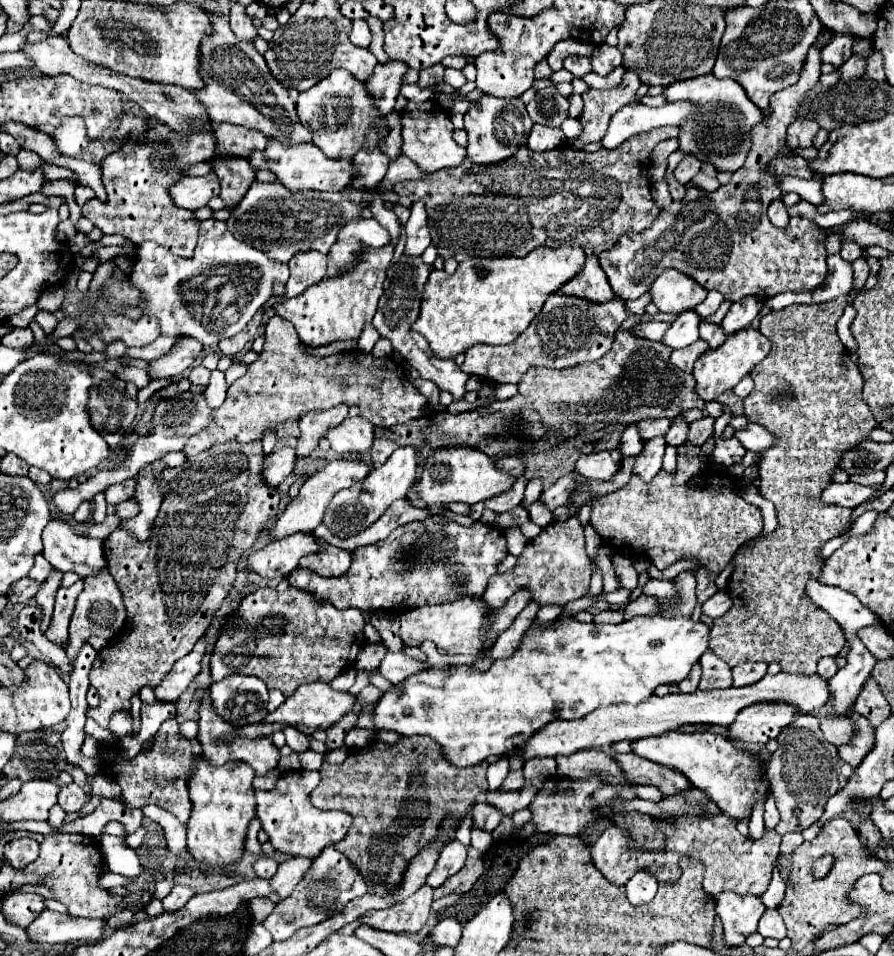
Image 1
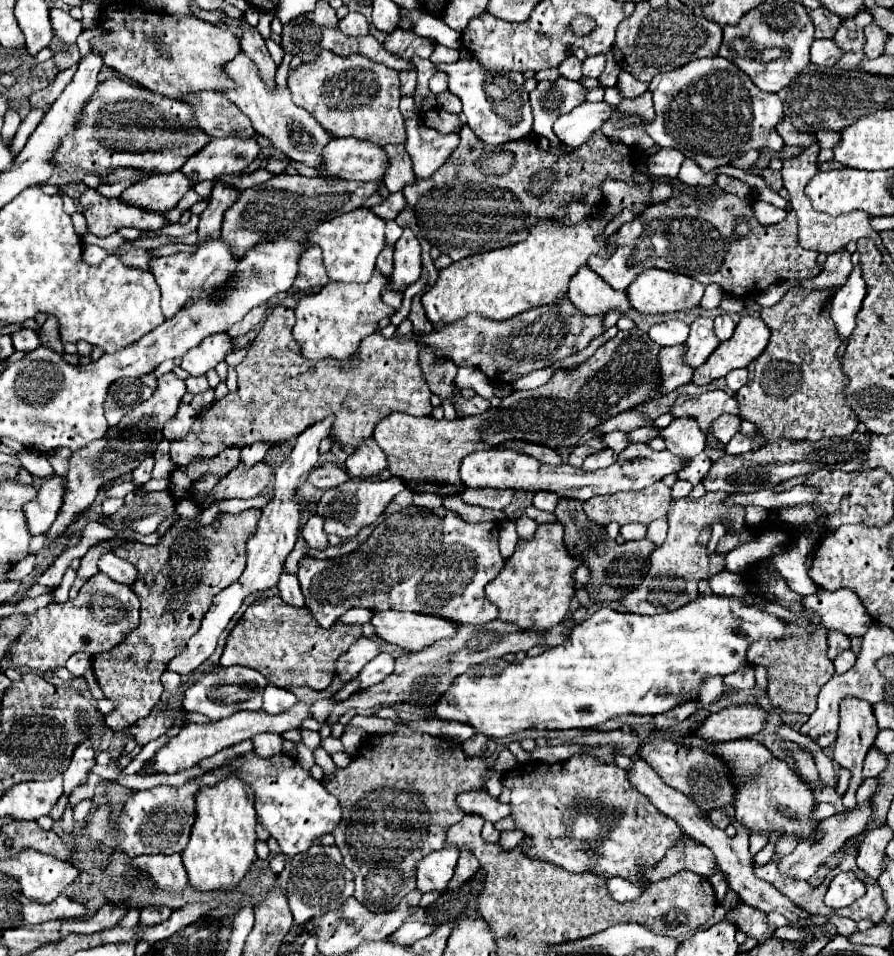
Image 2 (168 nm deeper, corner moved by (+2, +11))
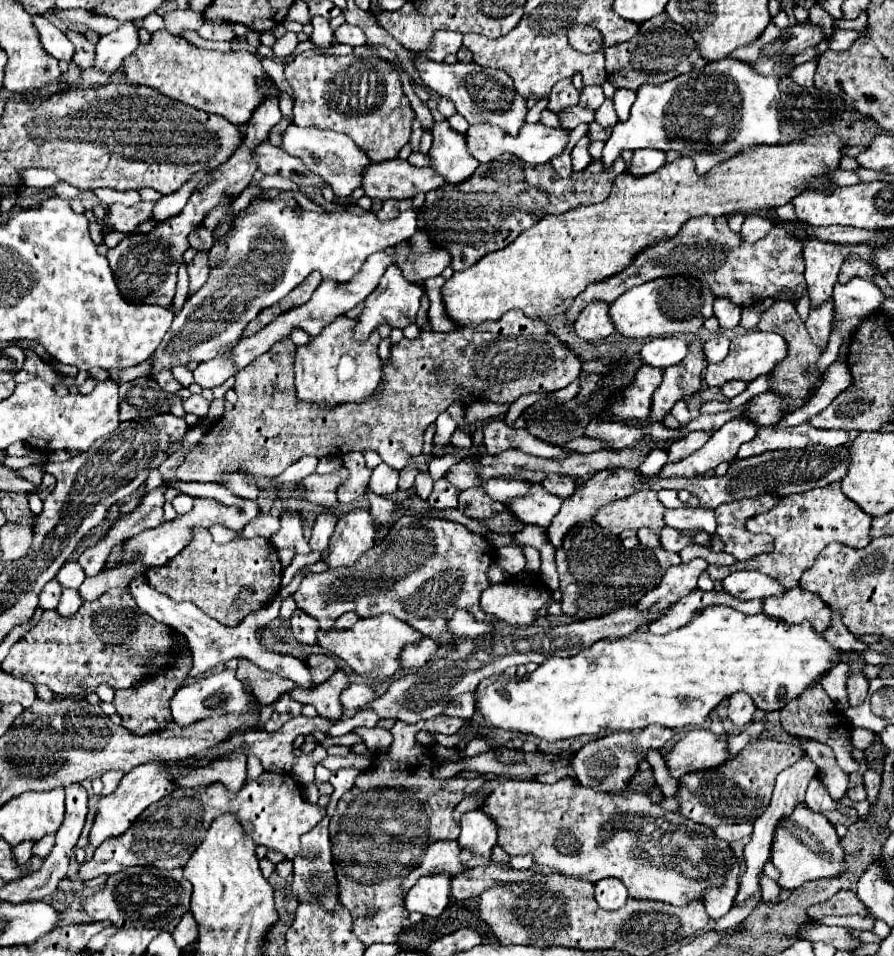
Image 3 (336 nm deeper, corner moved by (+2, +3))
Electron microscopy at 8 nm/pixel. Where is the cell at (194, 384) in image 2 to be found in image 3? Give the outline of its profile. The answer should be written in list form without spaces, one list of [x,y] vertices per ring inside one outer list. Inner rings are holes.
[[[190,395],[186,401],[184,401],[184,409],[186,413],[194,413],[198,417],[204,417],[208,413],[208,405],[210,401],[204,397],[204,395]]]

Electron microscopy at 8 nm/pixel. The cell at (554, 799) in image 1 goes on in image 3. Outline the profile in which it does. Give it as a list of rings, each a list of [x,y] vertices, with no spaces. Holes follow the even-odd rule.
[[[572,777],[560,779],[560,781],[552,783],[552,785],[540,783],[536,779],[532,779],[532,781],[514,781],[514,779],[508,779],[508,781],[504,781],[504,787],[492,787],[492,791],[488,793],[486,801],[482,803],[482,811],[486,811],[498,823],[498,845],[508,855],[532,855],[536,865],[552,867],[552,869],[558,871],[558,875],[570,877],[570,879],[584,879],[584,881],[590,881],[590,883],[598,883],[600,879],[608,879],[608,877],[620,879],[626,885],[630,897],[634,897],[634,899],[654,899],[654,901],[672,903],[672,905],[688,903],[690,899],[704,899],[704,891],[706,891],[708,885],[720,885],[722,883],[724,873],[730,867],[730,859],[732,859],[730,845],[726,841],[718,839],[710,827],[702,827],[702,825],[698,825],[698,823],[682,817],[680,813],[664,811],[660,805],[652,803],[650,797],[644,791],[636,791],[636,789],[624,789],[620,793],[604,793],[604,791],[596,791],[594,787],[586,787],[586,785],[578,783]]]

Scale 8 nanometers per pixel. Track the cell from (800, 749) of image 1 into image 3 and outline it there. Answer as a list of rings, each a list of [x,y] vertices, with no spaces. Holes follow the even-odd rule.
[[[757,892],[753,897],[748,899],[741,906],[732,906],[731,910],[720,918],[713,931],[723,931],[724,929],[729,929],[734,927],[738,923],[741,923],[745,918],[747,918],[757,904],[761,901],[761,892]]]

